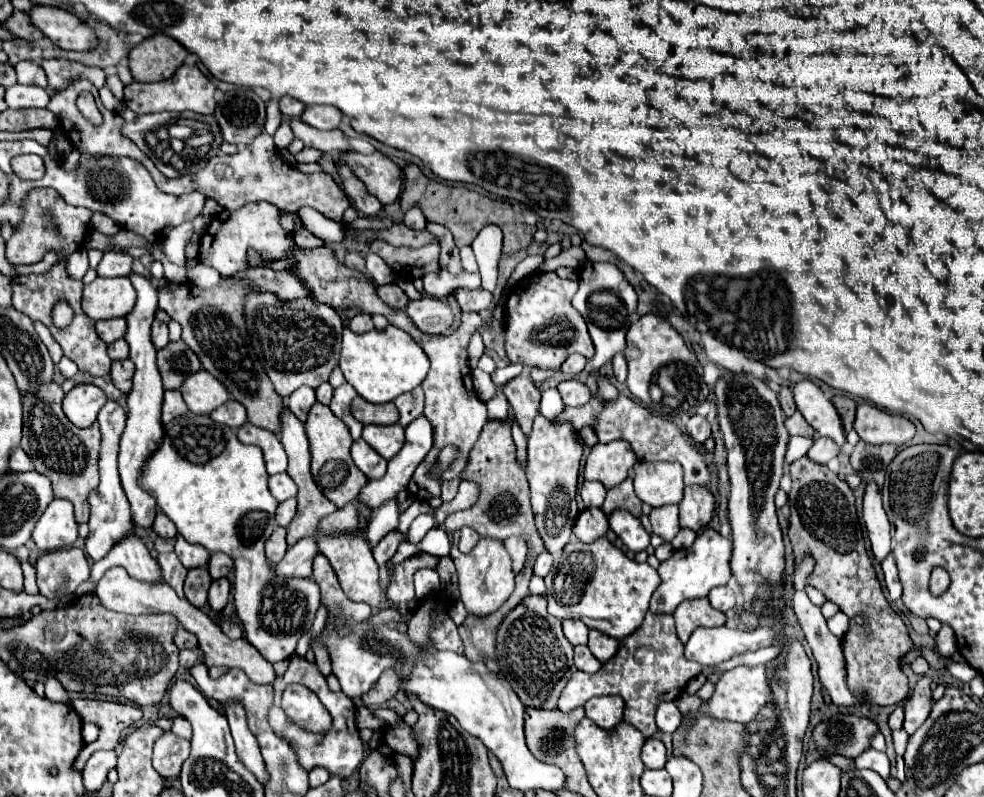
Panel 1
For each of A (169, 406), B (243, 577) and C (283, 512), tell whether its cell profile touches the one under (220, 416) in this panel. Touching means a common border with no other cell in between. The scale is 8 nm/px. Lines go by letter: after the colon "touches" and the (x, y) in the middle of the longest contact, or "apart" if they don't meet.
A: apart
B: touches (222, 423)
C: apart

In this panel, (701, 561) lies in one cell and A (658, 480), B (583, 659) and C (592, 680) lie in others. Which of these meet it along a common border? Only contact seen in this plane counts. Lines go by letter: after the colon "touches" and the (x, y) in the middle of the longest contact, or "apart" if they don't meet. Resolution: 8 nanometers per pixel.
A: apart
B: apart
C: touches (661, 612)

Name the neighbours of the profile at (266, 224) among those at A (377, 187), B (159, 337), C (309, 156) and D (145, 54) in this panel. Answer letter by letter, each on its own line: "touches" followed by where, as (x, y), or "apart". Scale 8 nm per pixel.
A: apart
B: apart
C: apart
D: apart

